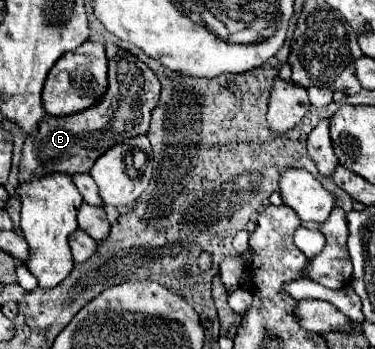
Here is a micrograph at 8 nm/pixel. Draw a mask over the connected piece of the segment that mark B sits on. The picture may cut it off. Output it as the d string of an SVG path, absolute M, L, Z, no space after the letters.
M105 45L105 49L109 59L109 89L105 97L97 103L97 107L69 117L43 115L37 137L25 139L19 163L19 183L27 183L31 175L87 173L107 149L149 131L151 111L159 101L159 81L155 73L135 55L123 51L117 45Z

